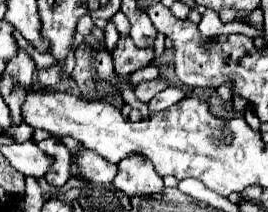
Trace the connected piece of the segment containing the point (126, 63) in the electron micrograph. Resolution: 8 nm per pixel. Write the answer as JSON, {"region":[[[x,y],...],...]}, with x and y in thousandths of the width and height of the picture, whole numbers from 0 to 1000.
{"region":[[[448,179],[433,236],[418,245],[418,283],[433,302],[433,349],[493,349],[493,330],[522,330],[530,311],[552,311],[567,292],[567,236],[522,236],[500,217],[500,198],[478,179]]]}

